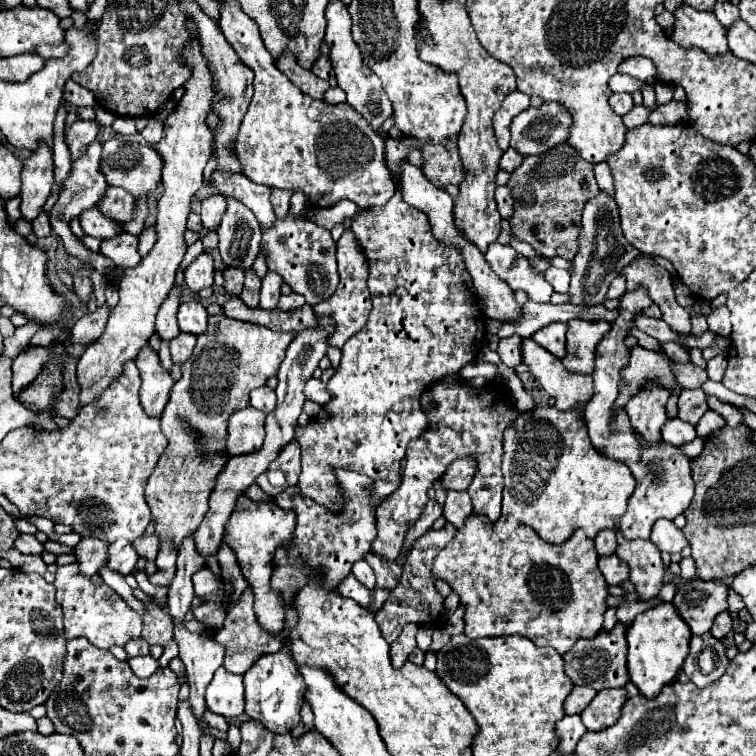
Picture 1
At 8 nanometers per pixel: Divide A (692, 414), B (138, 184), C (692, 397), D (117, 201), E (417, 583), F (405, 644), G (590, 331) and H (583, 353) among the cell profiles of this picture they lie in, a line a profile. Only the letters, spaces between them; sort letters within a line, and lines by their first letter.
A C
B
D
E
F
G H

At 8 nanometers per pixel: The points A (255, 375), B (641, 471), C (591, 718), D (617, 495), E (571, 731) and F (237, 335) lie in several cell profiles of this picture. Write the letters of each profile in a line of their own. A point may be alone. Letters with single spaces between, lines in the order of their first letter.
A F
B
C
D
E

